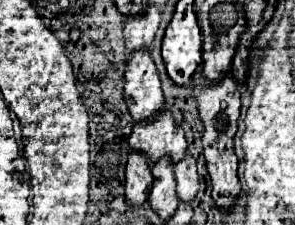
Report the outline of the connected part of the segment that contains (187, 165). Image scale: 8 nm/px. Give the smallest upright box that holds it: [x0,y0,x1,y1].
[175,152,199,202]

